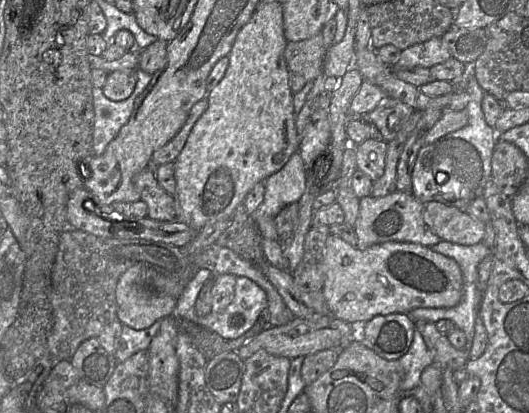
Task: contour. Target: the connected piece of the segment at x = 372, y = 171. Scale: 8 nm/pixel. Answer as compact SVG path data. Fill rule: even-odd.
M372 138L352 146L355 148L357 170L365 173L373 182L377 181L384 173L388 143L381 138Z

